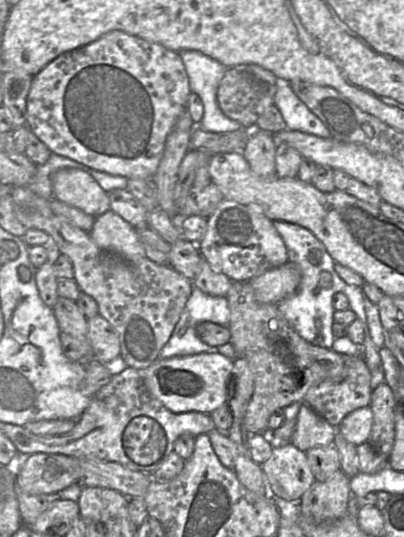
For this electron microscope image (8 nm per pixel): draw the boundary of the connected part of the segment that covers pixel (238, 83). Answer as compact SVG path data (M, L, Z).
M227 68L217 90L217 103L229 119L237 121L242 127L256 123L263 111L274 104L276 86L263 82L250 74L245 68Z

